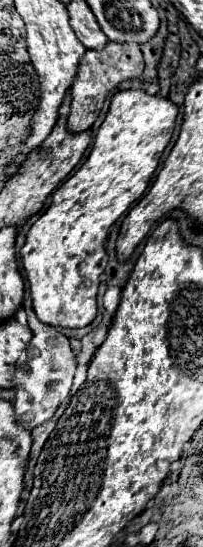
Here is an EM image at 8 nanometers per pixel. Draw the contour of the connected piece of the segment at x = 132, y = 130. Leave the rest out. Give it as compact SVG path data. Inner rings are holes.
M117 91L111 97L109 113L101 123L93 149L87 161L65 179L53 193L51 205L45 213L31 225L25 245L21 247L21 261L27 273L33 311L37 313L39 321L53 325L53 327L85 327L97 315L97 289L99 277L107 267L107 253L105 253L105 239L109 235L109 227L135 203L147 189L153 171L159 165L161 153L167 147L173 127L177 119L177 105L169 99L161 99L149 95L145 91Z

